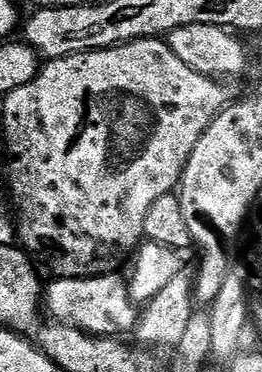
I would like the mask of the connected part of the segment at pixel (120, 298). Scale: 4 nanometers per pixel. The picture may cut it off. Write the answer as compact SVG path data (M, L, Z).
M101 272L96 278L56 278L47 283L42 294L42 306L49 319L60 324L79 326L87 334L104 336L109 333L108 325L135 327L138 310L128 290L128 282L116 274Z

